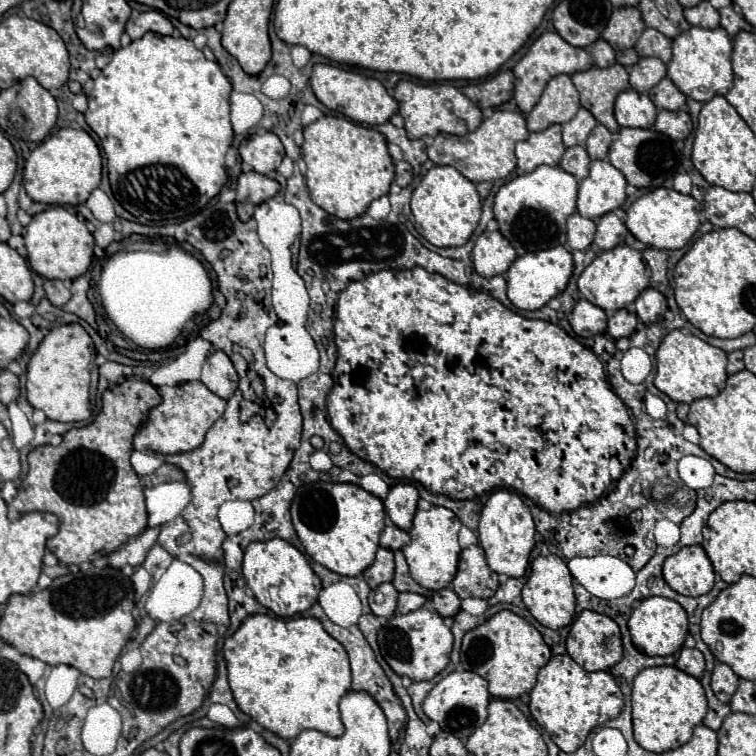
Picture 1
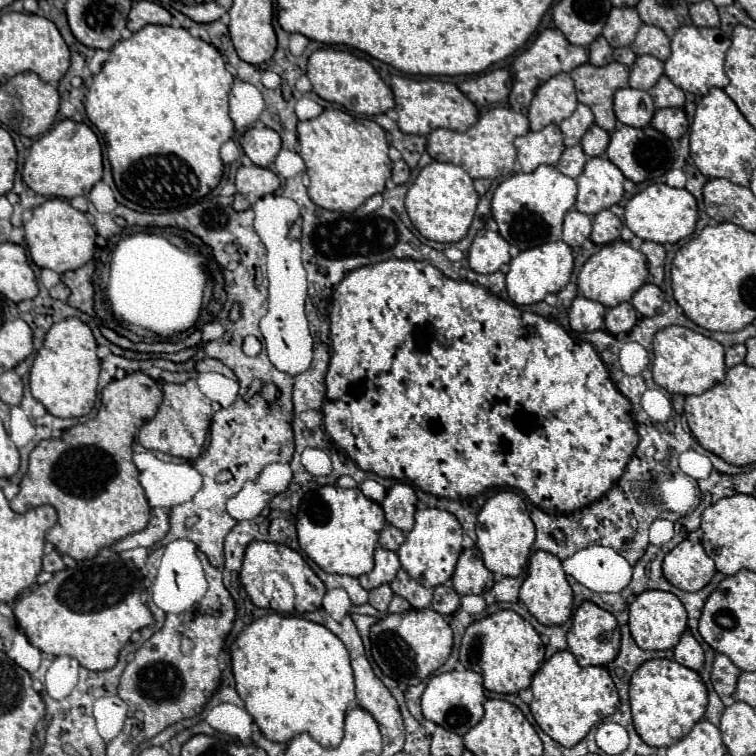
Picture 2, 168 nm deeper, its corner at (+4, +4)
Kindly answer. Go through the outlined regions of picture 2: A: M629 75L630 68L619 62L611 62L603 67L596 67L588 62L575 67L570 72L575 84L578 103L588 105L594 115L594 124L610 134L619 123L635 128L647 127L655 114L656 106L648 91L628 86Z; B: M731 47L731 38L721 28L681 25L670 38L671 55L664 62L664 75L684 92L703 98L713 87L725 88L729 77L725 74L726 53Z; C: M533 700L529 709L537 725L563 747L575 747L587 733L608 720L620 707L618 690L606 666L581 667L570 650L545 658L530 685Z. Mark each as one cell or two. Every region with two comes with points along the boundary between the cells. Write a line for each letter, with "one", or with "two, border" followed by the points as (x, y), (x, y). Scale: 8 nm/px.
A: two, border (627, 86), (622, 86), (613, 96), (613, 111), (619, 122)
B: one
C: one

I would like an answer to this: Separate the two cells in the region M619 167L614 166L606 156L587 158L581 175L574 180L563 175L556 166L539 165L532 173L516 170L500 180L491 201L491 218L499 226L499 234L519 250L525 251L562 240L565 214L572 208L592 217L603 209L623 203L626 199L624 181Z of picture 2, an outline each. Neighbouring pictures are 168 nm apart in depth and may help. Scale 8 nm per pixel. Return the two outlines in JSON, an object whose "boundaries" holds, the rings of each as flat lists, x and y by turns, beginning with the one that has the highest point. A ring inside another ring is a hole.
{"boundaries":[[[605,155,587,158,583,172,576,178,578,192,574,208,592,217,616,203,623,203,625,179,619,167]],[[539,165,532,173,516,170,497,185,492,195,491,218,499,226,501,237,521,251,560,241,565,214,576,205,577,192,576,180,563,175,556,166]]]}

